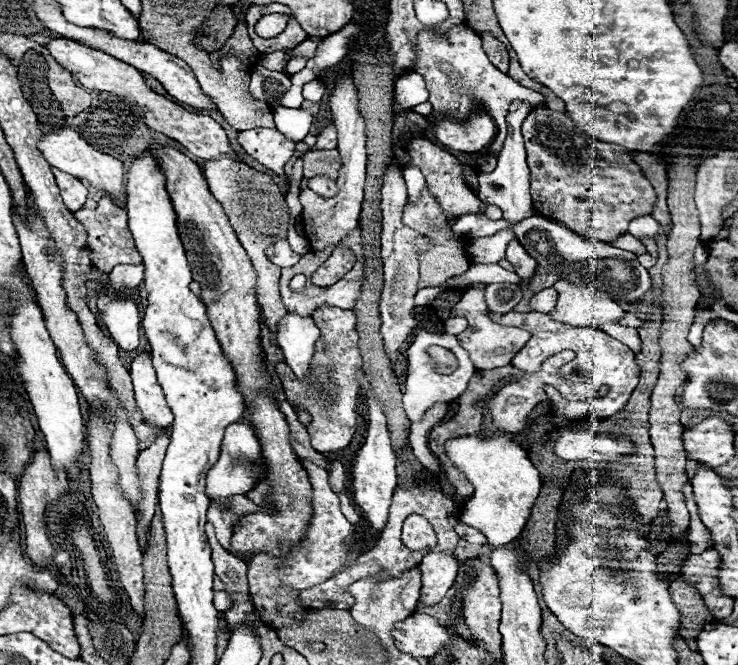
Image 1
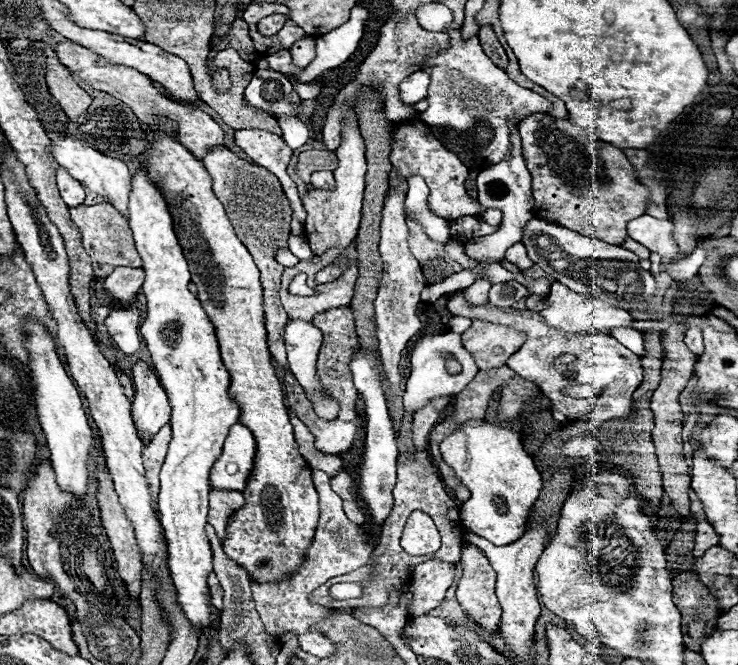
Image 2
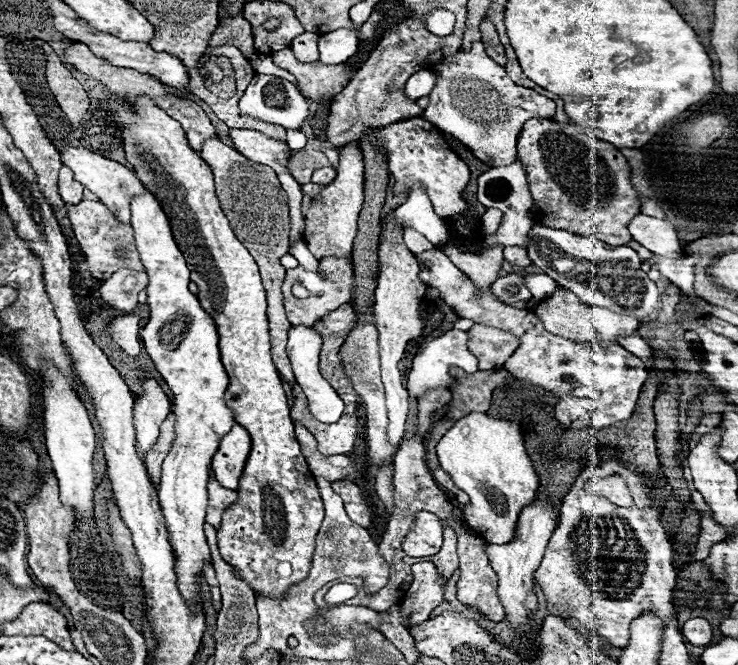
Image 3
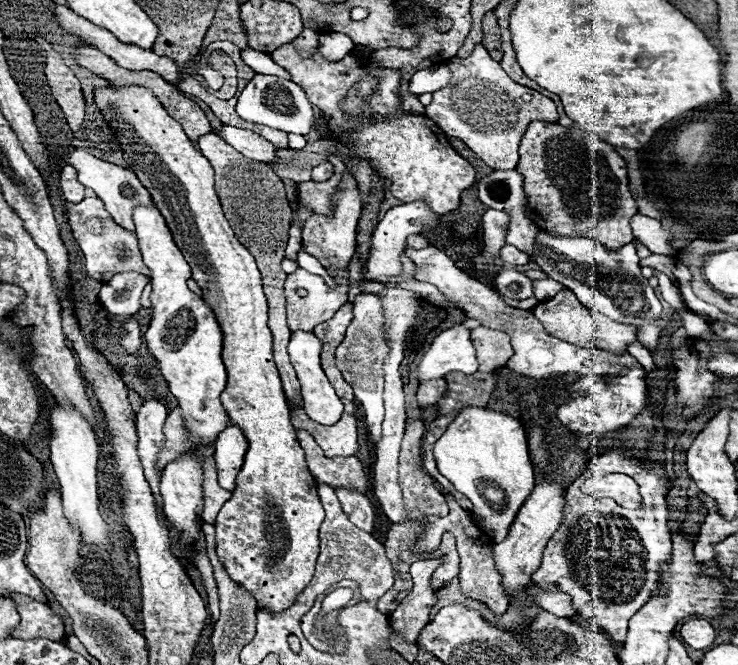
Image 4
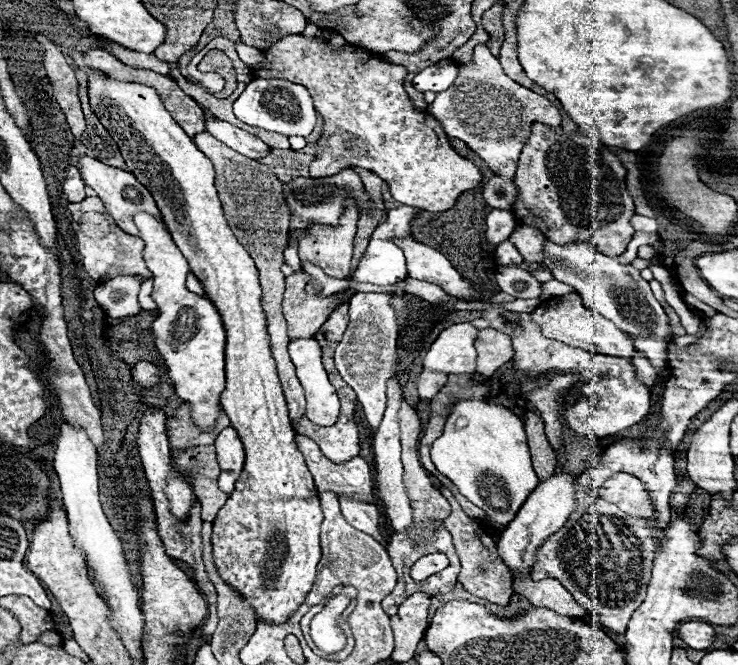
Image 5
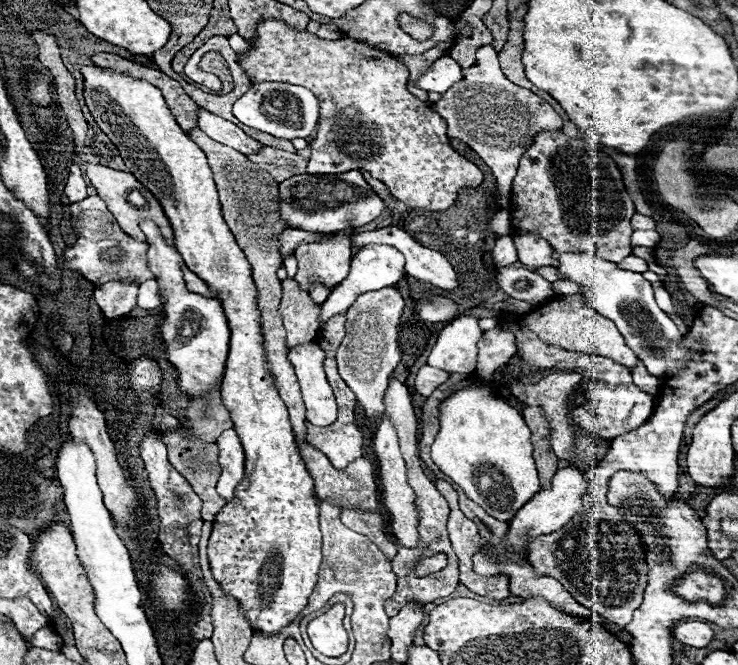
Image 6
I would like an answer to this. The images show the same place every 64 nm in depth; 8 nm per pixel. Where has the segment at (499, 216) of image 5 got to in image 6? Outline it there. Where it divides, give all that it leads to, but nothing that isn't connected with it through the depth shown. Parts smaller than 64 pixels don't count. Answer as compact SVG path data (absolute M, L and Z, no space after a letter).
M498 210L492 216L492 220L490 220L490 230L496 234L496 238L502 236L502 234L510 236L512 234L512 218L510 218L510 212L508 210Z

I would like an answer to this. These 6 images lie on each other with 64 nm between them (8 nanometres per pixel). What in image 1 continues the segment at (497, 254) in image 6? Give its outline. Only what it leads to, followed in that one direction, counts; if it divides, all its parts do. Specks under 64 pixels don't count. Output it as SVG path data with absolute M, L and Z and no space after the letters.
M512 240L508 244L506 260L514 266L514 272L520 276L518 284L522 284L522 288L526 288L528 282L530 282L530 278L534 276L534 270L538 266L538 262L522 248L522 244L518 244L518 240Z

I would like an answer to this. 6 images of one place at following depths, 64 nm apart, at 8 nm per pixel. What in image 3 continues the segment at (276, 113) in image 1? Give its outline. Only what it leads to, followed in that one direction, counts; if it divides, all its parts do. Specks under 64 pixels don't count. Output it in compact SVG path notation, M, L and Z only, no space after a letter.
M288 130L288 132L286 132L286 144L288 144L294 152L298 152L298 150L302 150L302 148L306 146L306 134L304 134L302 130Z

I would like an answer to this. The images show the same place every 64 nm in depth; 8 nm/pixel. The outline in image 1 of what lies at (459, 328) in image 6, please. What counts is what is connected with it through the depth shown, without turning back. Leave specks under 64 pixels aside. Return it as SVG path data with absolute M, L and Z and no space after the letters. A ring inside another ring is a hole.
M418 330L414 334L414 340L412 340L410 348L406 350L406 354L408 354L408 372L406 372L402 402L404 402L404 410L406 410L408 418L410 418L410 422L420 422L424 418L424 414L426 414L426 408L432 408L434 404L440 404L440 402L448 404L448 402L456 400L466 390L470 376L476 372L476 368L472 366L472 362L468 358L468 352L462 350L462 346L458 344L456 336L452 336L452 334L430 334L426 330ZM430 344L442 346L442 348L450 350L456 356L456 360L458 360L456 372L452 372L452 374L434 372L434 368L430 364L430 356L426 354L426 348Z

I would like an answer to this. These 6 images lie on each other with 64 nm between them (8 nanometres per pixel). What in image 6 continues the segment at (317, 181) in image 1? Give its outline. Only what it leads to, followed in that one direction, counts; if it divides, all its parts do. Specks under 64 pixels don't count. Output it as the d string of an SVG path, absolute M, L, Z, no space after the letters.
M266 20L256 30L258 38L250 44L250 52L240 58L250 82L288 82L300 84L314 92L320 100L318 136L312 140L312 156L308 160L308 174L342 174L348 170L366 170L382 180L392 196L408 208L446 210L454 204L462 188L476 188L482 182L482 172L470 160L460 156L448 142L446 122L432 110L430 102L416 100L408 90L408 68L390 54L370 48L362 42L340 38L322 40L306 30L290 30L278 20Z

